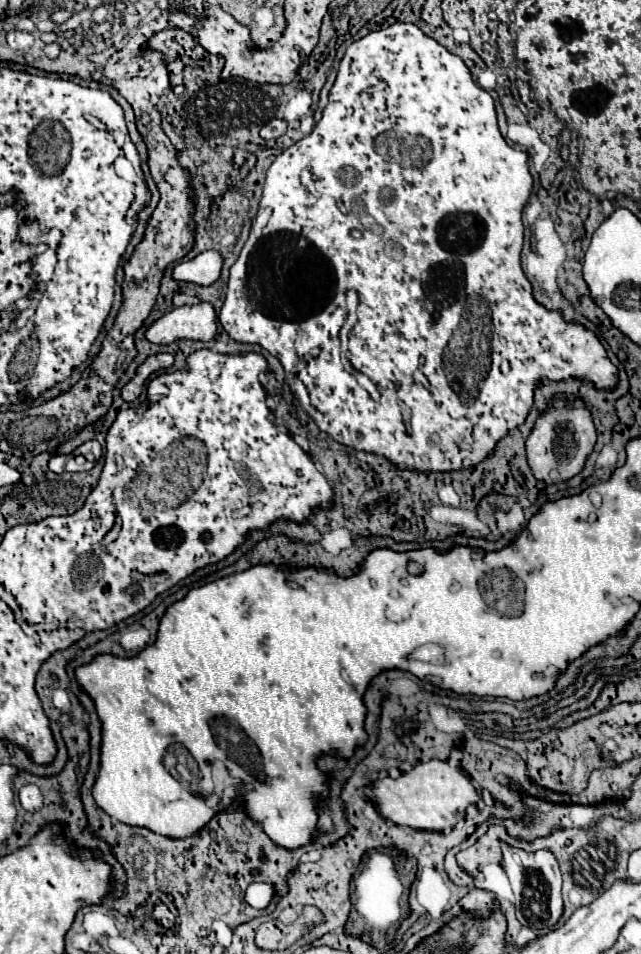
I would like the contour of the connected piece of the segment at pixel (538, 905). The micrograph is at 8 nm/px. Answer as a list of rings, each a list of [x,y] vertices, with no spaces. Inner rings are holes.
[[[501,841],[501,851],[503,851],[503,867],[515,893],[517,919],[521,921],[521,925],[527,925],[531,929],[551,931],[563,913],[561,869],[555,855],[549,849],[539,849],[535,853],[529,853],[529,851],[511,847],[505,841]]]

